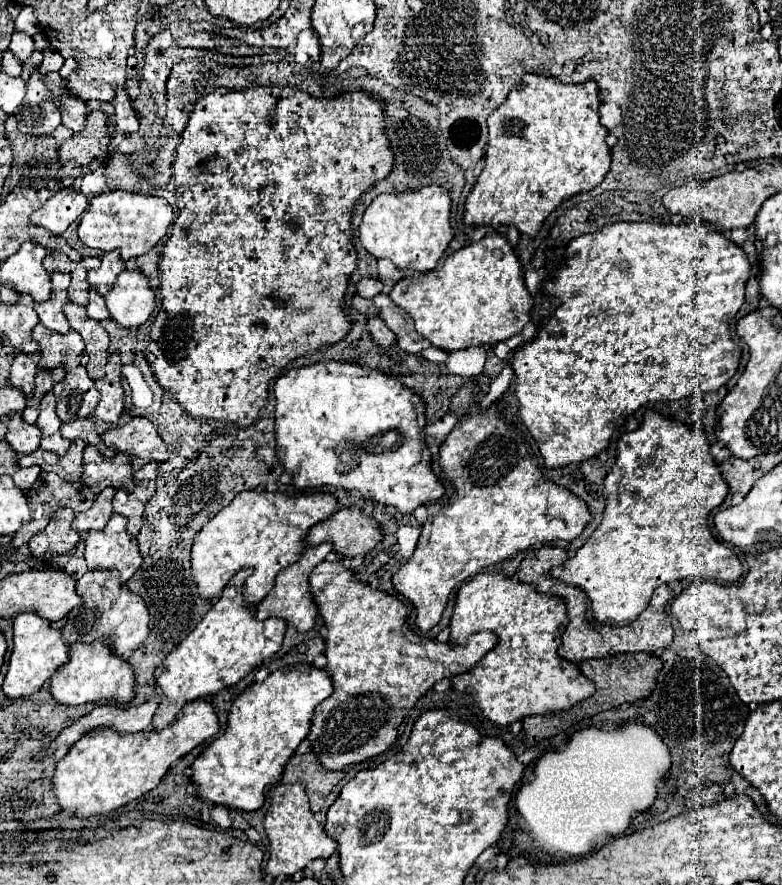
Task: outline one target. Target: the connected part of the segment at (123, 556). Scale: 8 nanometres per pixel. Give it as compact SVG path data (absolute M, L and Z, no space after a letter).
M113 514L103 530L87 532L85 560L89 570L115 568L121 584L125 584L141 566L141 554L137 540L127 536L127 518Z

